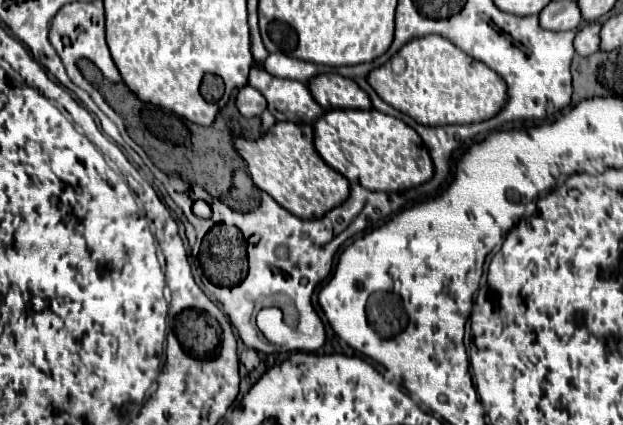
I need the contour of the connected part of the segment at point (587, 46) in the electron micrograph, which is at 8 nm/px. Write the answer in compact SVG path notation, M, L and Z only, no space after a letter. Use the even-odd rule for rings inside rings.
M587 22L575 36L575 50L577 50L577 54L591 56L593 52L597 52L599 44L601 44L599 32L601 32L601 24L599 22Z

